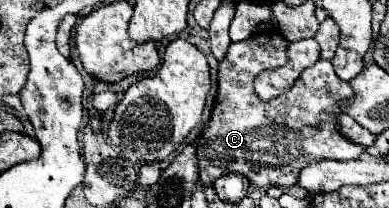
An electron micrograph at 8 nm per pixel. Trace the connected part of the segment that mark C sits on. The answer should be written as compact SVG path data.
M268 28L260 34L252 34L248 40L236 42L228 48L226 58L218 66L218 94L216 94L216 106L212 108L212 116L202 130L202 134L196 138L196 164L200 168L200 182L204 186L212 186L220 176L224 174L244 174L252 184L266 188L270 186L292 186L296 184L296 174L302 166L314 160L356 160L362 154L366 154L366 146L360 146L352 140L348 140L338 130L338 110L346 108L354 100L352 86L348 82L342 82L336 74L330 62L316 62L314 66L306 68L292 88L272 100L258 98L254 90L254 78L270 68L278 68L286 64L286 46L288 40L282 38L282 34L276 28Z

